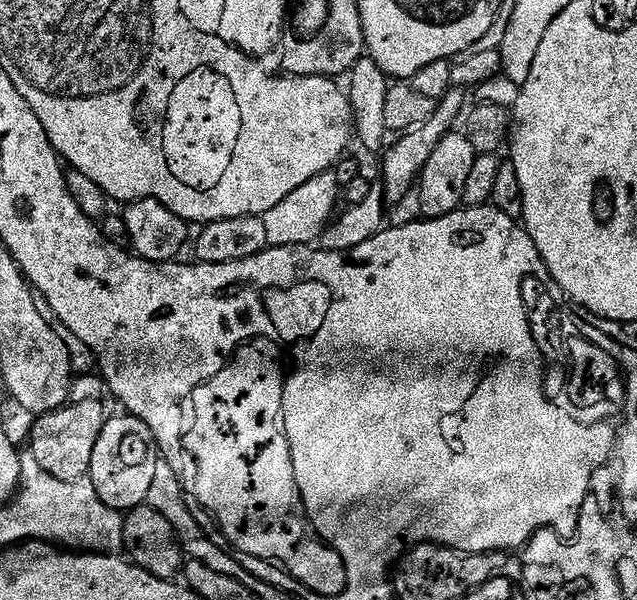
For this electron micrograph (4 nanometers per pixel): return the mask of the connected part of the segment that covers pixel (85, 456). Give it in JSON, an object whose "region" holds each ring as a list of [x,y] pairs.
{"region":[[[102,400],[68,403],[61,409],[54,409],[52,413],[34,418],[29,452],[45,471],[49,471],[49,475],[62,481],[72,481],[90,474],[93,447],[97,447],[97,439],[101,439],[101,431],[109,419],[109,413],[103,410],[103,406]]]}

